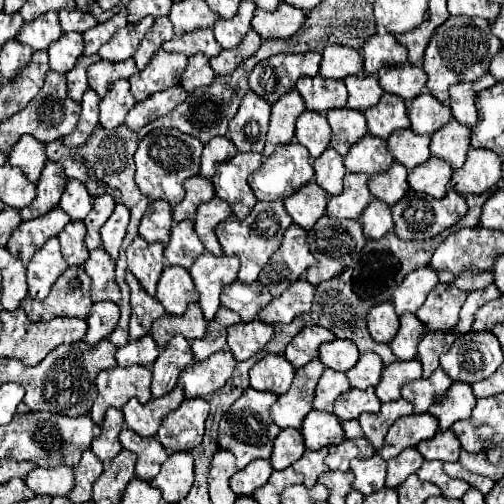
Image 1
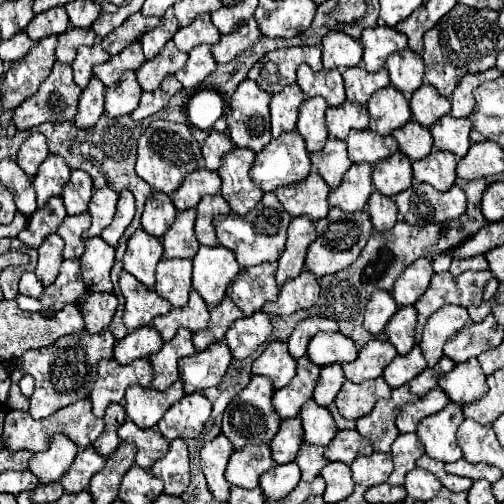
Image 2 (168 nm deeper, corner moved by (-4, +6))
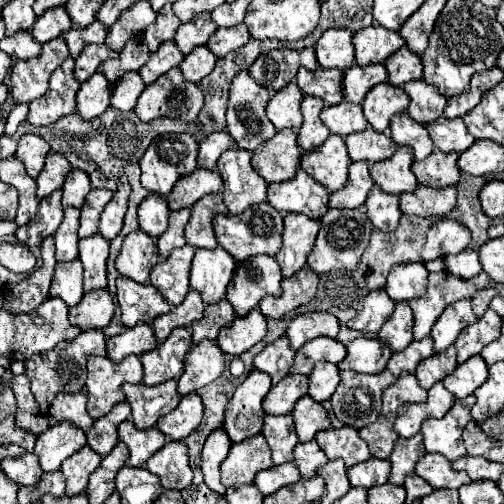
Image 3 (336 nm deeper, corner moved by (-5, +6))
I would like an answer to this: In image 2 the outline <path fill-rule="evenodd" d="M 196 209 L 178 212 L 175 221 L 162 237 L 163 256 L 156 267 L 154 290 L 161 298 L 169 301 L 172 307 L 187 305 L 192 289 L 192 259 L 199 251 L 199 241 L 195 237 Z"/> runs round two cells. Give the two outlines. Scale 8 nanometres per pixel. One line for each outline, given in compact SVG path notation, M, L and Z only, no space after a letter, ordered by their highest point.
M196 209L178 212L175 221L162 237L163 258L193 259L199 251L199 241L195 237Z
M161 258L156 267L154 290L172 307L187 305L192 289L192 259Z

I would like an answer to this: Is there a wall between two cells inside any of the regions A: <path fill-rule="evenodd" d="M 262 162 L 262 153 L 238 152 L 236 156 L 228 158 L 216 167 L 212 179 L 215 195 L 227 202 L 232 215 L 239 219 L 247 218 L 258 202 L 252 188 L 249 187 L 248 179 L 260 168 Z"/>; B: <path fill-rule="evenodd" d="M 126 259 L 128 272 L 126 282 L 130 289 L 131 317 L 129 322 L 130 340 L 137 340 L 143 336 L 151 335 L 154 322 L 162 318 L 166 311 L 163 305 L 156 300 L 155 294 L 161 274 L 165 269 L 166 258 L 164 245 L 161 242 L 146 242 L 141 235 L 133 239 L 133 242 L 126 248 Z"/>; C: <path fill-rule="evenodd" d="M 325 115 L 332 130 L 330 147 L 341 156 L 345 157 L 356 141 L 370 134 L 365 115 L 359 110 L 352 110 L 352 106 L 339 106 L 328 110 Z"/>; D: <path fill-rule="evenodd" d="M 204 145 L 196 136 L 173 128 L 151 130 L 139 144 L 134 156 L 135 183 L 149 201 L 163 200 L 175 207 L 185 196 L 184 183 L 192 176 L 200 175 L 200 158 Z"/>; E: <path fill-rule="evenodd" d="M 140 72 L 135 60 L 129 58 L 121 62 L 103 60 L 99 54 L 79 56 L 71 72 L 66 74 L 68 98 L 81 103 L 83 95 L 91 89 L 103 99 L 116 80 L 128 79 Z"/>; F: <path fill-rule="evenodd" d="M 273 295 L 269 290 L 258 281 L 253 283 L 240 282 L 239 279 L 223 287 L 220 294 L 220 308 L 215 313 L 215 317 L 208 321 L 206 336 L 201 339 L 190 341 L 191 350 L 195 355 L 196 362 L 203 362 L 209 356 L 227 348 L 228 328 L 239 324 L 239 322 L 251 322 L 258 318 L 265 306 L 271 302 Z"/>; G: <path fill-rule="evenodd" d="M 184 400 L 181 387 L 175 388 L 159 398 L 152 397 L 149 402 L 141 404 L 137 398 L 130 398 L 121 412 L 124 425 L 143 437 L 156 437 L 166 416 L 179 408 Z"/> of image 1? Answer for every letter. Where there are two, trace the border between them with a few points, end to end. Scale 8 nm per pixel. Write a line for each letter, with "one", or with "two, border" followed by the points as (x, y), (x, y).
A: one
B: two, border (128, 271), (140, 284), (154, 297)
C: one
D: one
E: two, border (102, 59), (97, 60), (89, 68), (87, 82), (90, 88)
F: two, border (220, 305), (222, 304), (234, 311), (242, 321)
G: one

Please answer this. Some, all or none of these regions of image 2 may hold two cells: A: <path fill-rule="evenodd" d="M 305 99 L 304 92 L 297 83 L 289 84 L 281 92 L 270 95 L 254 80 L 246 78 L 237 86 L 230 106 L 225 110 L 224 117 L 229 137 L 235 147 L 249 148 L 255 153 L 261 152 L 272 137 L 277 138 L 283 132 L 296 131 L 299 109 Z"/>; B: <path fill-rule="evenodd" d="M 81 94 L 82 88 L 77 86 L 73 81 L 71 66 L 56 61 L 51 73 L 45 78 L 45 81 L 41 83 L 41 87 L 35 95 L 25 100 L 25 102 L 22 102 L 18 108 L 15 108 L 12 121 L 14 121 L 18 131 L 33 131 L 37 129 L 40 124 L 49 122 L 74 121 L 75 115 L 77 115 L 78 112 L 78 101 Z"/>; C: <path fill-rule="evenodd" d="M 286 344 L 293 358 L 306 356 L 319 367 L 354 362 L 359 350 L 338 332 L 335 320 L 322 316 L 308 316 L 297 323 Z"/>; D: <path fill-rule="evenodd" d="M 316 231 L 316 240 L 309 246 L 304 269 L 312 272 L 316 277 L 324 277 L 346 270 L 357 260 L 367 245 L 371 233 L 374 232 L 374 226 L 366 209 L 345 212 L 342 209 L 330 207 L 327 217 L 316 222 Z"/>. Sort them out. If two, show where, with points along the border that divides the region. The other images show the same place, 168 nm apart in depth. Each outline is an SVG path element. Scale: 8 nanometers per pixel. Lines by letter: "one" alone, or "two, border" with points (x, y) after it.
A: two, border (272, 95), (269, 100), (269, 124), (272, 136)
B: one
C: two, border (337, 331), (318, 332), (306, 345), (305, 355)
D: one

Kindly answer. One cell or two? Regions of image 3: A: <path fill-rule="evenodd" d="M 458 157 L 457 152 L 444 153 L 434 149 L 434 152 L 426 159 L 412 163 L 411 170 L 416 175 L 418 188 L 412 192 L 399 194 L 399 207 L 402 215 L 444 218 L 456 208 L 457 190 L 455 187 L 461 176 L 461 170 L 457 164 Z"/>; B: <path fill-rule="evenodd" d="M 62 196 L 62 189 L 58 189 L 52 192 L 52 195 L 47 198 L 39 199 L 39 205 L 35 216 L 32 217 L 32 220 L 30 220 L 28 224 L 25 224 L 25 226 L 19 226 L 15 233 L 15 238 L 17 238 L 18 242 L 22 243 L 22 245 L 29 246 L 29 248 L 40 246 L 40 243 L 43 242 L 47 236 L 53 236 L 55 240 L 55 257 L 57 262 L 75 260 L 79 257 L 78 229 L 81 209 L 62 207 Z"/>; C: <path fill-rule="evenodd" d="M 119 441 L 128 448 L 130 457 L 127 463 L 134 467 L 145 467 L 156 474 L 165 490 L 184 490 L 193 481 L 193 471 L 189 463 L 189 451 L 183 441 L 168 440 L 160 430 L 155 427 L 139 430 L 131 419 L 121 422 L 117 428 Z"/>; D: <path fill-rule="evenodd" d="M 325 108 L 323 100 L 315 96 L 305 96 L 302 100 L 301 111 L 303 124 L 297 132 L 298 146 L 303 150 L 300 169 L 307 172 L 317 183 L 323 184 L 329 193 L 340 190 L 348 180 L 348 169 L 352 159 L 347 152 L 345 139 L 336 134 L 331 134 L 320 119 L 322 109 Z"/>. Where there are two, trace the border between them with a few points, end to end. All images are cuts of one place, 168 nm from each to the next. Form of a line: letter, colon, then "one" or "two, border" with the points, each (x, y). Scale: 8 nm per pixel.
A: two, border (418, 185), (422, 184), (435, 188), (448, 185), (455, 186)
B: two, border (63, 207), (61, 222), (53, 235)
C: two, border (168, 440), (145, 462), (145, 466)
D: two, border (331, 134), (317, 147), (303, 153)

